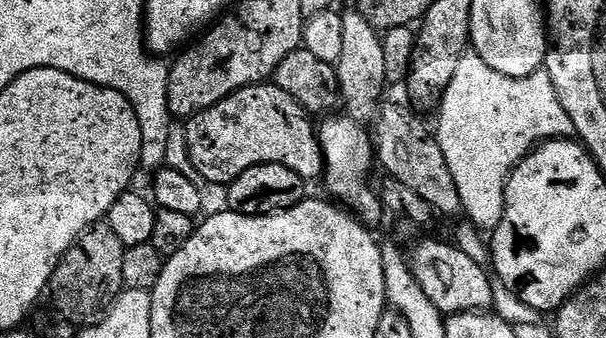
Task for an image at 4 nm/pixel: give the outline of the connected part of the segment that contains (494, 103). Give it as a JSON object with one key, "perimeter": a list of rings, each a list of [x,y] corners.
{"perimeter":[[[468,51],[464,59],[460,59],[456,75],[452,75],[452,83],[448,83],[448,91],[442,97],[437,117],[436,136],[440,151],[444,151],[444,163],[448,163],[448,171],[452,171],[452,180],[460,193],[462,212],[465,220],[479,231],[493,231],[500,223],[506,206],[506,184],[512,171],[526,156],[545,142],[575,136],[572,119],[568,119],[568,111],[560,107],[556,87],[552,87],[552,79],[545,68],[527,77],[500,75],[500,71],[492,71],[492,67],[473,51]]]}

